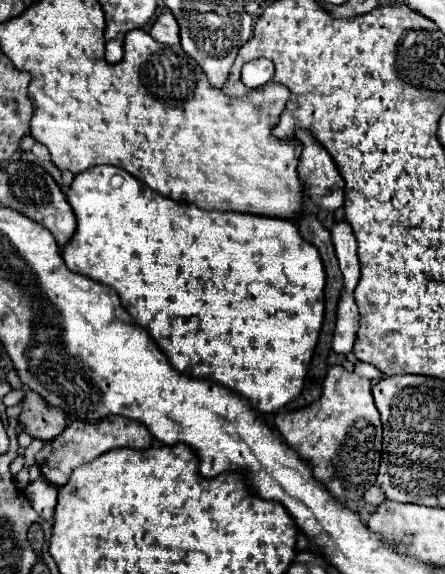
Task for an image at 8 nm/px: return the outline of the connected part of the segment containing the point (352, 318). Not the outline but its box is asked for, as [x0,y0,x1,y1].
[332,295,360,355]

